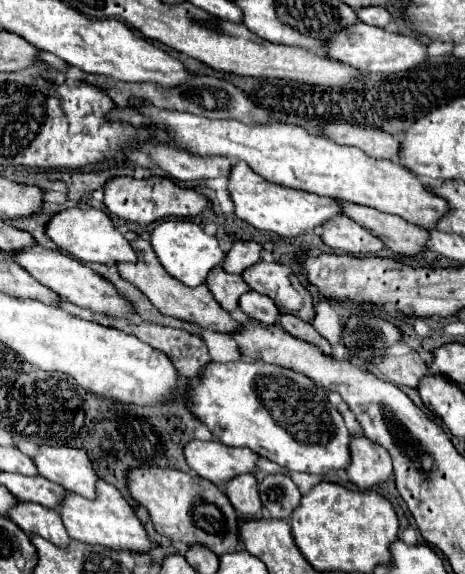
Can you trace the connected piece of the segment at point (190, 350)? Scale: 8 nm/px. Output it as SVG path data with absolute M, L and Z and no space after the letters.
M62 298L62 302L60 302L60 308L66 310L66 312L70 312L70 314L74 314L74 316L84 318L84 320L92 320L92 322L98 322L98 324L102 324L102 326L116 328L116 330L122 330L122 332L126 332L126 334L132 334L132 336L144 340L144 342L150 344L152 348L164 352L164 354L172 360L172 364L176 366L178 374L184 376L184 378L196 378L198 372L210 362L208 348L206 348L204 340L202 340L198 334L192 334L192 332L186 332L186 330L176 330L176 328L166 328L166 326L158 326L158 324L150 324L150 322L134 324L134 322L130 322L128 318L116 318L116 316L94 314L94 312L90 312L90 310L86 310L86 308L80 308L80 306L76 306L76 304L64 300L64 298Z

